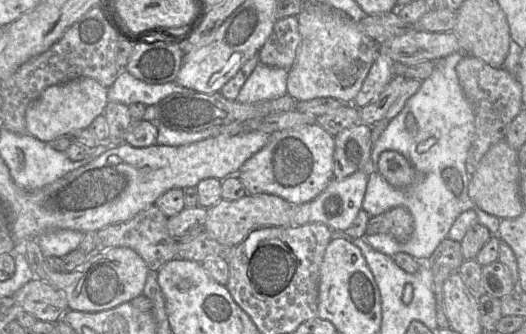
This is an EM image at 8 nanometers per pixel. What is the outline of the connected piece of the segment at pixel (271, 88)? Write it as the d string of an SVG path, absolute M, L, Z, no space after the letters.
M259 62L243 85L237 101L250 104L284 96L287 94L288 72Z

